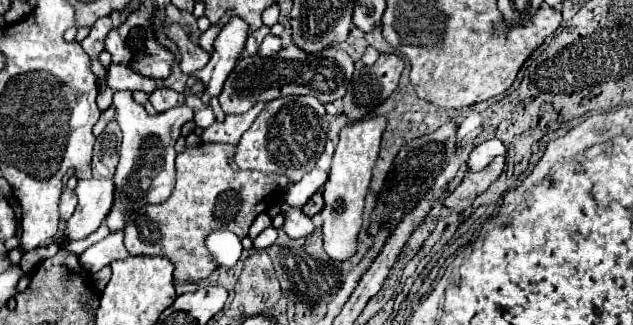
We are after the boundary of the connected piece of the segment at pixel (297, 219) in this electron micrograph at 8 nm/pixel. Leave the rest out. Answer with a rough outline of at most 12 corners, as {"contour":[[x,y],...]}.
{"contour":[[279,204],[283,230],[291,238],[309,236],[315,226],[301,208]]}

